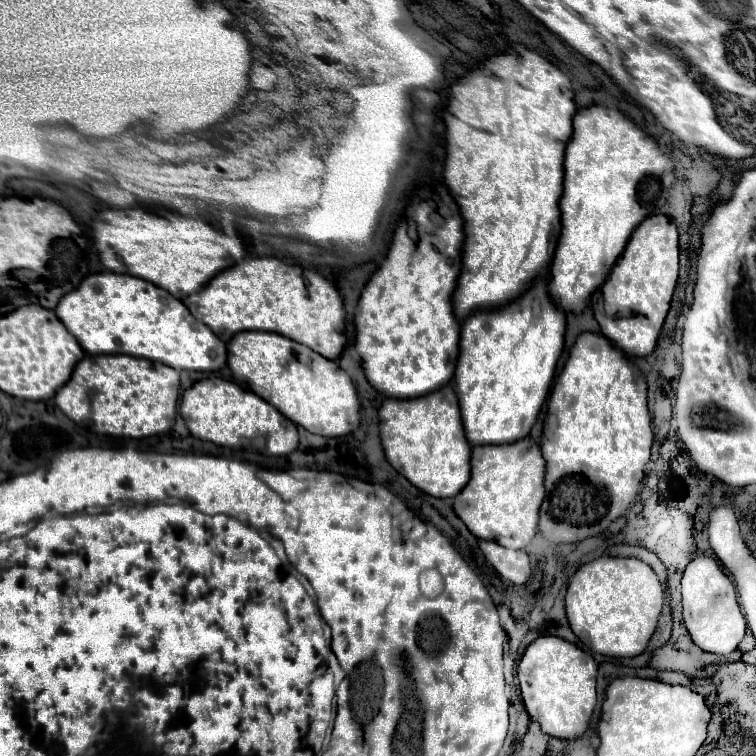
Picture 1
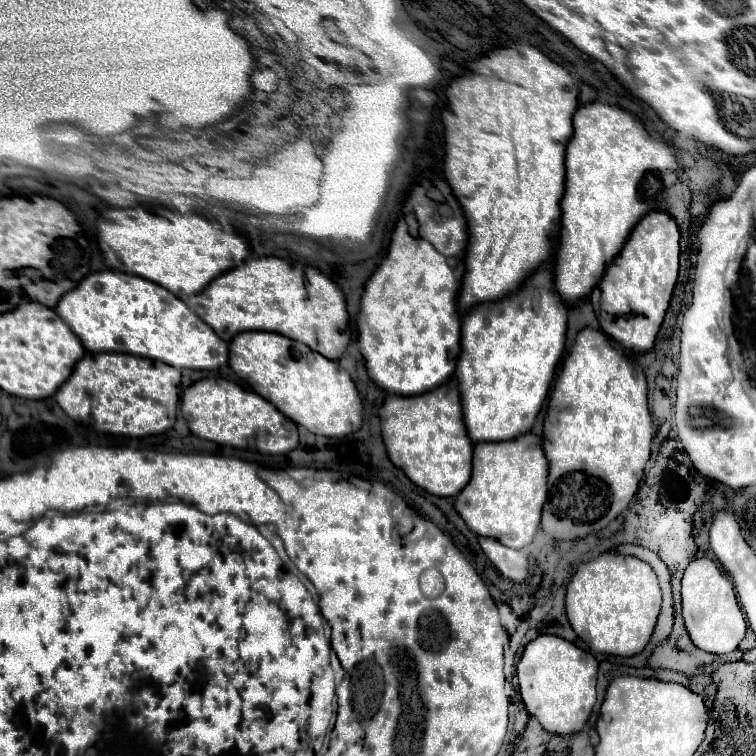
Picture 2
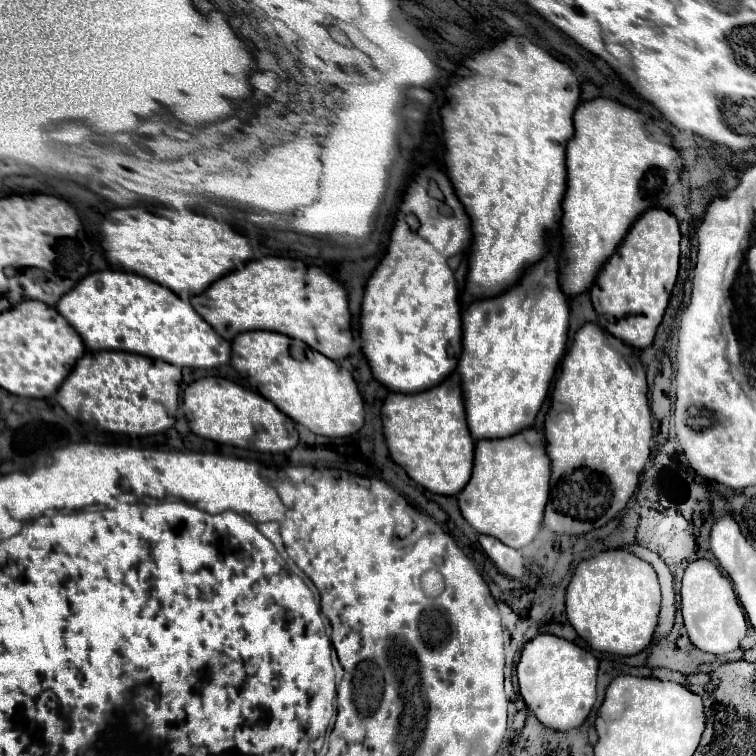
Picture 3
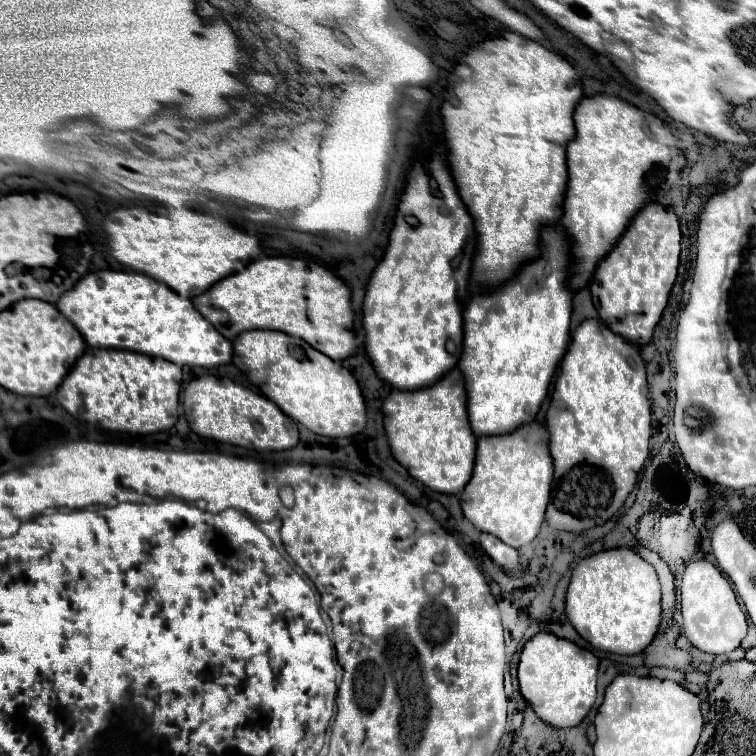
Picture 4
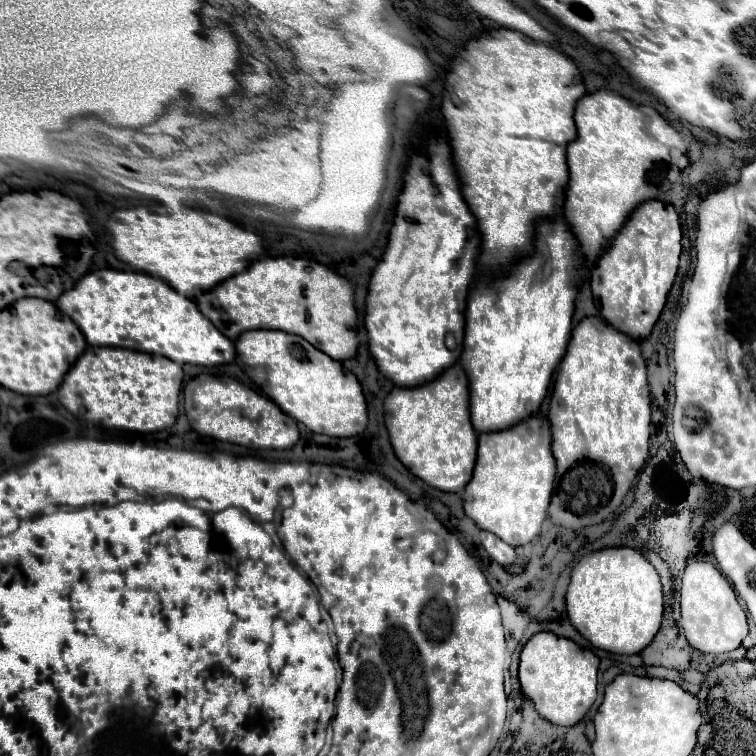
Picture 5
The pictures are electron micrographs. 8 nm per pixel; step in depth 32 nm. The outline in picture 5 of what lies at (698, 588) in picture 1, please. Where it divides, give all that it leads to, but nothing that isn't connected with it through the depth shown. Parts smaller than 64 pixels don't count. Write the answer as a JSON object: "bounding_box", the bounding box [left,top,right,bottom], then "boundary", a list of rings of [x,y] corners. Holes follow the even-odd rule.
{"bounding_box":[680,562,748,654],"boundary":[[[690,562],[682,576],[680,588],[680,622],[684,636],[692,648],[708,654],[724,654],[736,650],[748,634],[746,612],[736,600],[730,582],[710,562]]]}

